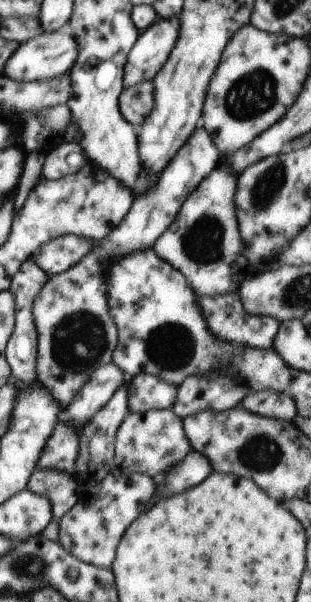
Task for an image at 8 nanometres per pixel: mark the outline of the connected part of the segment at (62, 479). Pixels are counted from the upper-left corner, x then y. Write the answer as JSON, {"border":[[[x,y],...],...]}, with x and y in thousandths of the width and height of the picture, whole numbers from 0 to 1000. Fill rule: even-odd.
{"border":[[[119,777],[87,796],[84,812],[148,824],[170,844],[170,860],[151,884],[170,890],[190,862],[248,834],[244,801],[222,786]]]}

